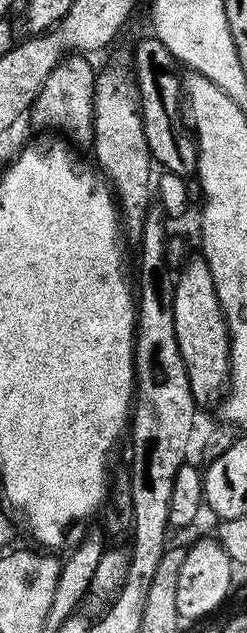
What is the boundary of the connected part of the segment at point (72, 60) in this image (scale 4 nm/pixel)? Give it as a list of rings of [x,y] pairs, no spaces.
[[[75,52],[56,64],[48,80],[44,80],[44,88],[40,88],[38,98],[28,111],[30,121],[35,127],[51,126],[54,130],[63,130],[71,143],[93,143],[96,66],[90,61],[89,57]]]

